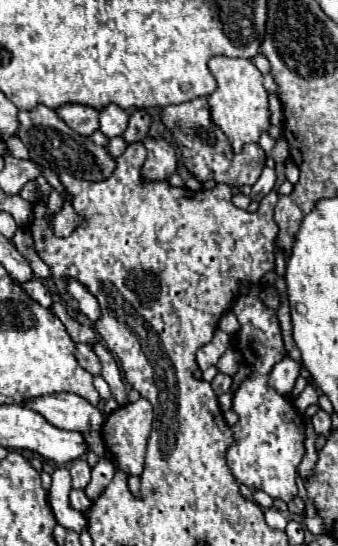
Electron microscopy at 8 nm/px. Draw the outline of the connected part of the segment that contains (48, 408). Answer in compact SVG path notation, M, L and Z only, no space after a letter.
M56 393L48 397L28 399L24 401L24 407L30 407L46 417L52 425L66 431L100 431L104 425L106 415L92 403L88 403L84 397L74 393Z

